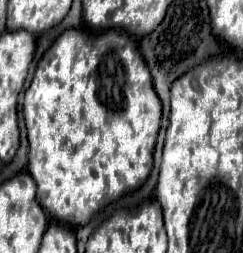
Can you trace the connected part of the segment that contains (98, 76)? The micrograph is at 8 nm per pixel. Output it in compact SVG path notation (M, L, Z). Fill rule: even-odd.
M70 28L66 32L62 32L54 44L46 50L46 54L42 56L42 60L38 62L36 74L32 78L30 88L24 92L24 106L22 106L22 114L26 120L26 130L28 130L28 142L30 142L30 152L28 152L28 172L32 174L38 192L36 198L40 202L40 206L44 210L48 210L52 216L56 216L58 220L68 222L70 226L80 226L86 224L100 208L104 208L106 204L110 204L112 200L120 198L122 194L140 188L144 184L144 180L148 178L150 170L152 170L152 152L154 152L154 144L156 144L156 136L160 130L160 118L162 118L162 106L160 106L160 98L156 98L154 86L152 86L152 76L148 74L148 66L136 46L136 42L132 40L130 34L124 34L124 30L106 30L100 34L90 34L78 28Z

